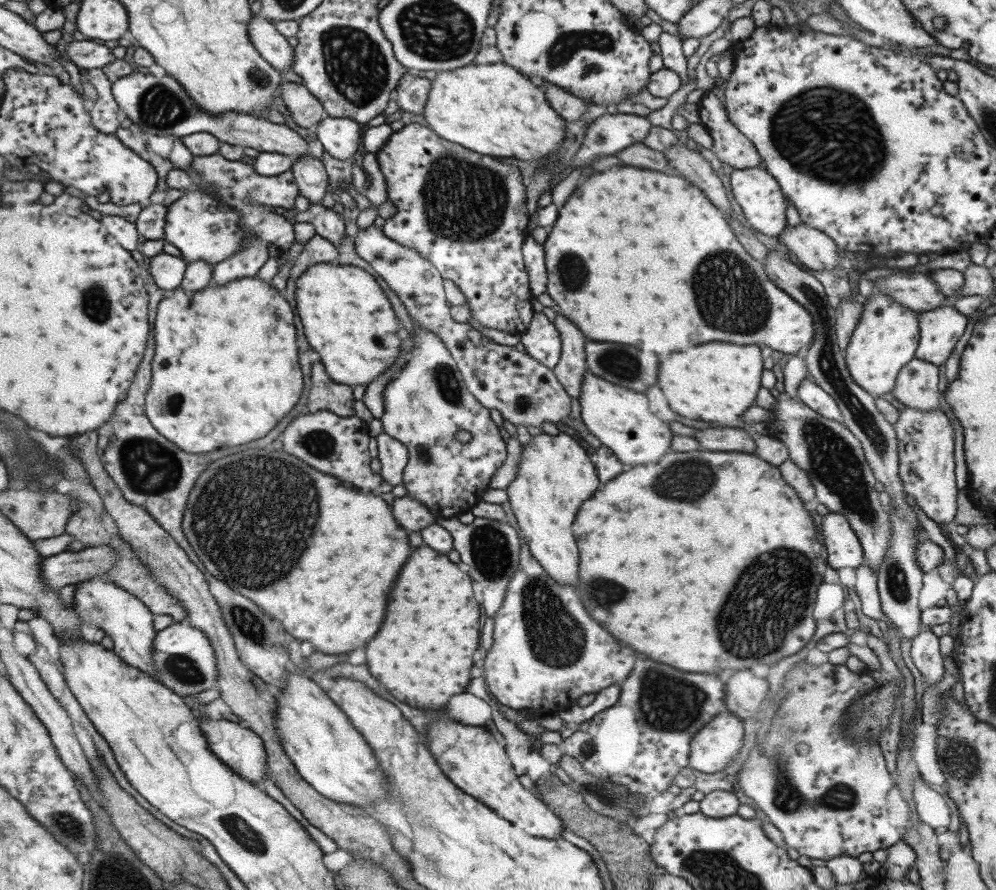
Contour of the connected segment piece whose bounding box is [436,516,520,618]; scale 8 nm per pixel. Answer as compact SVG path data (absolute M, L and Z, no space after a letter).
M437 517L436 522L450 531L454 539L453 547L459 552L461 557L460 565L468 570L468 574L482 586L484 594L484 612L486 616L494 618L494 614L500 610L504 596L506 596L506 586L510 578L516 574L518 564L520 564L520 534L517 529L503 521L489 518L476 517L471 524L461 523L457 517L450 519Z

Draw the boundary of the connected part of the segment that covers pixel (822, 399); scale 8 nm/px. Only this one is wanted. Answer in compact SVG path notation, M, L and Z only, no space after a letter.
M810 377L802 380L802 384L798 386L797 399L822 414L826 419L844 423L842 411L836 404L836 401L823 388Z

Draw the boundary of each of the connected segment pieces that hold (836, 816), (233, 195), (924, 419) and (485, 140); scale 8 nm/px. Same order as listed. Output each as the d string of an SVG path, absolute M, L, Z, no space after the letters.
M802 660L800 666L790 670L788 678L784 680L782 690L785 689L788 694L775 712L764 740L750 750L746 767L740 770L742 794L752 798L770 818L793 855L802 854L810 859L826 861L840 855L858 858L864 852L890 848L901 840L900 830L888 820L886 800L895 782L887 770L879 741L876 738L860 738L862 742L846 742L840 728L842 720L846 720L844 712L850 703L876 687L876 681L876 674L868 670L853 672L844 664L827 662L811 665Z
M217 152L208 156L195 156L192 160L191 168L186 170L186 173L192 177L192 185L198 186L198 190L204 190L205 192L218 193L220 200L232 207L232 209L238 212L240 215L240 225L242 225L242 235L244 235L244 244L242 244L242 250L238 250L236 254L232 254L230 258L222 260L215 264L212 275L212 284L217 286L225 286L232 282L232 280L238 280L242 278L256 278L258 270L264 266L266 260L269 257L270 243L282 248L282 250L289 249L295 240L295 230L293 224L290 223L284 215L277 214L273 208L281 206L282 208L291 209L294 207L296 196L300 194L298 184L294 180L294 176L291 171L282 172L278 176L262 176L254 170L254 166L244 163L242 161L226 160L225 157L220 156Z
M905 406L903 410L898 410L900 419L897 424L894 425L896 438L899 448L899 471L898 474L901 478L901 482L903 483L903 490L910 496L913 496L916 503L923 510L929 518L932 518L935 522L944 522L944 524L950 524L952 520L954 520L954 516L956 516L956 505L958 504L958 488L956 487L956 475L954 475L954 436L955 432L950 425L950 420L947 418L945 412L942 408L938 408L938 410L916 410L916 408L910 408L910 406Z
M500 61L494 64L475 64L456 70L438 71L431 82L430 94L424 106L424 118L440 138L459 144L483 155L516 160L546 160L556 156L566 140L566 121L554 111L546 93L518 69Z

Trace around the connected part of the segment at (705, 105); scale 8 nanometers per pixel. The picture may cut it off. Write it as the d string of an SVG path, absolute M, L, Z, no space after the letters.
M707 92L700 102L697 103L698 114L701 124L708 130L713 138L711 150L716 154L718 160L730 164L733 169L761 167L763 160L760 158L754 143L750 142L728 119L728 111L713 92Z

